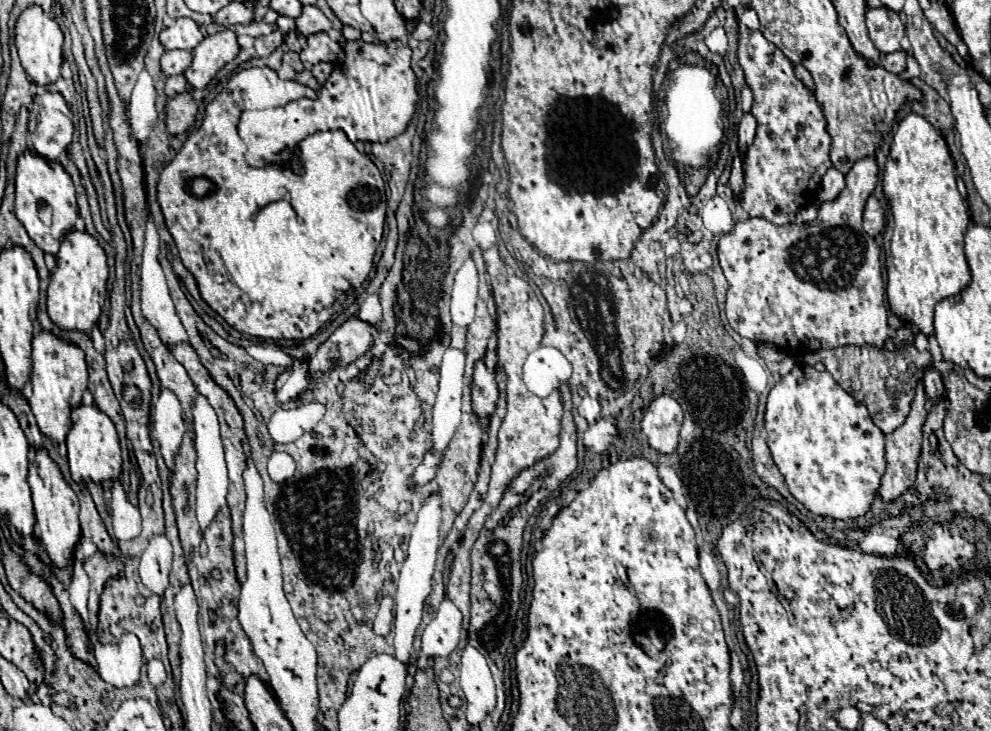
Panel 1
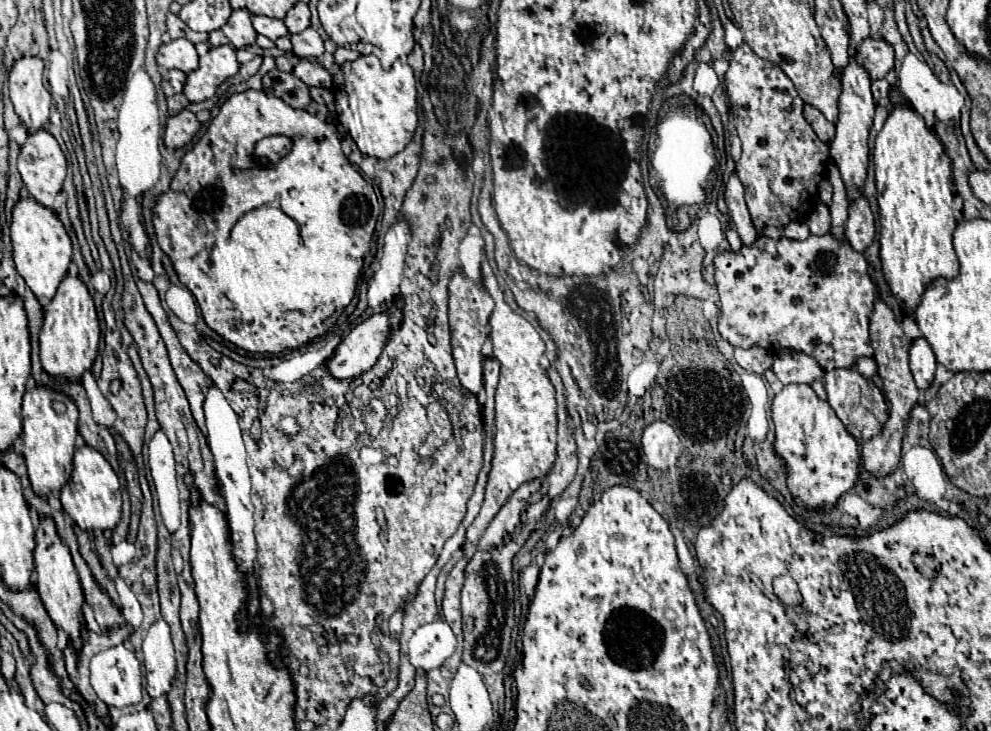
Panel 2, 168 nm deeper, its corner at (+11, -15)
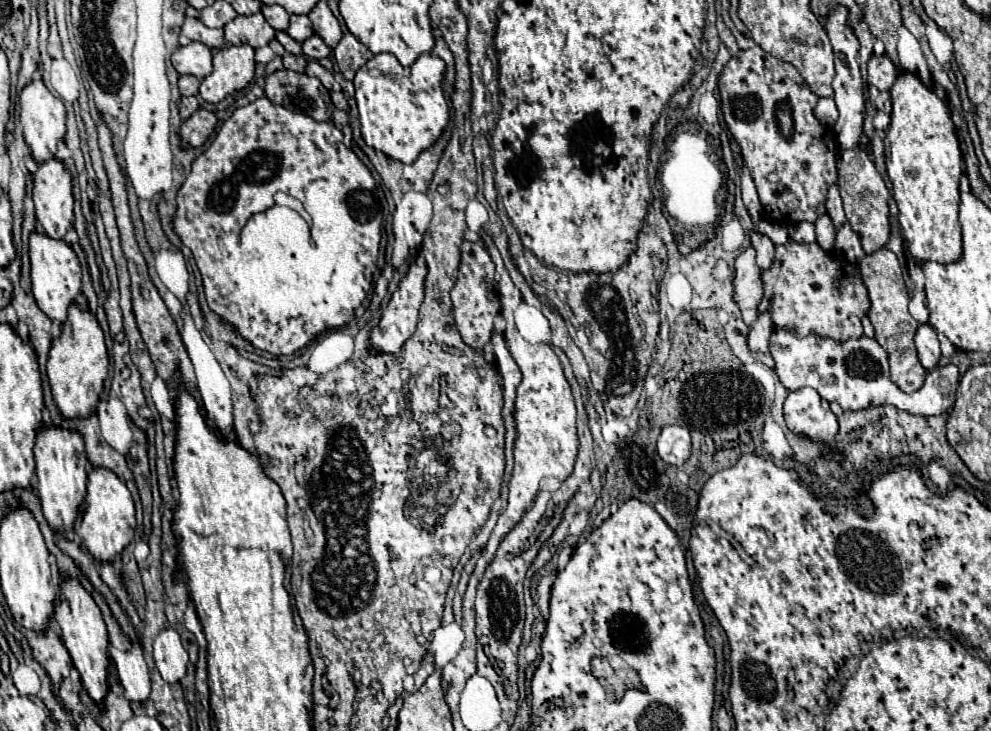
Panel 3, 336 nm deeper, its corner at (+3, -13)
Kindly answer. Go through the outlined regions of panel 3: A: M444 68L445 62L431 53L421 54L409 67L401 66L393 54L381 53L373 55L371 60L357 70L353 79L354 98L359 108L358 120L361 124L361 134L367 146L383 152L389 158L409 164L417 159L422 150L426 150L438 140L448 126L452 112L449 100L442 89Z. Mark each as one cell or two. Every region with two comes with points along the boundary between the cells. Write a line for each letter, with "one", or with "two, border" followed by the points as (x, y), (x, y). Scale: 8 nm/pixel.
A: one

